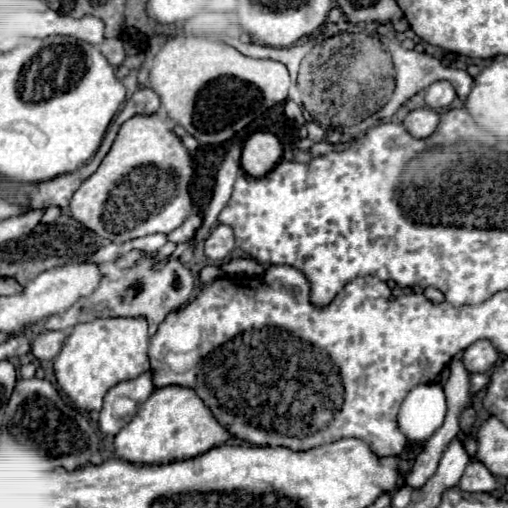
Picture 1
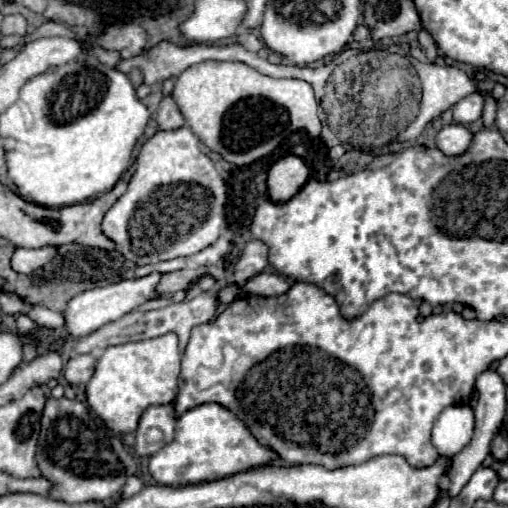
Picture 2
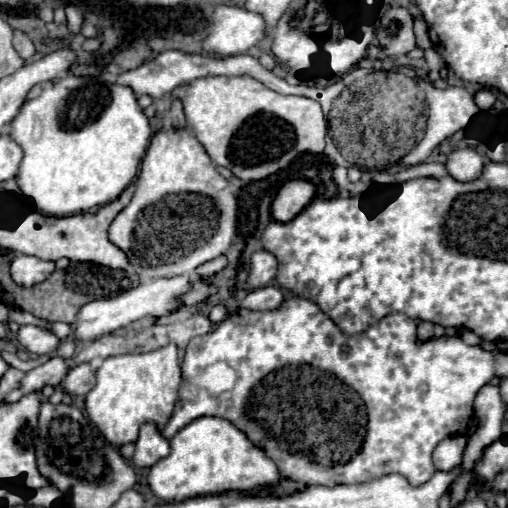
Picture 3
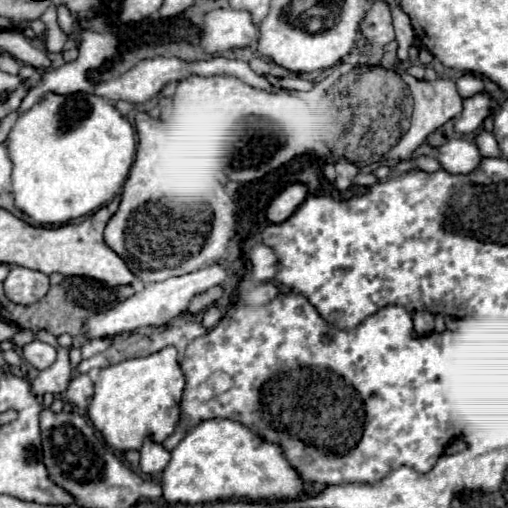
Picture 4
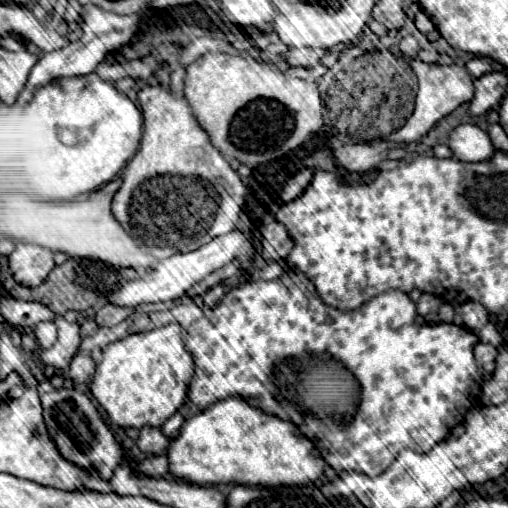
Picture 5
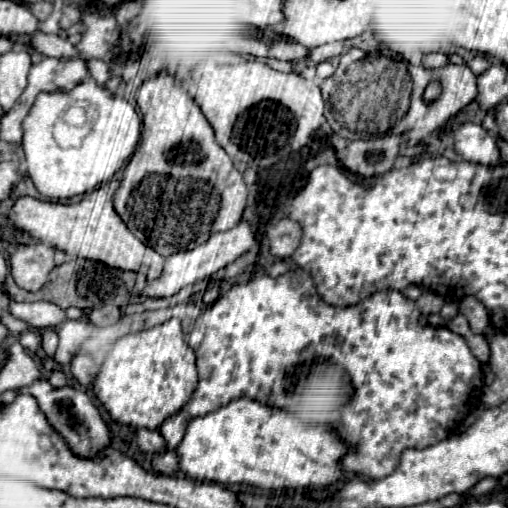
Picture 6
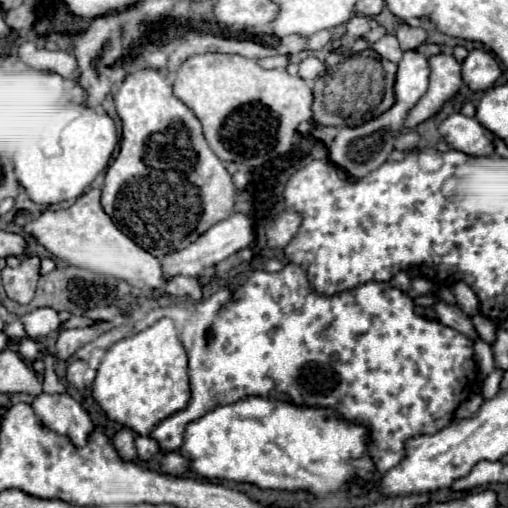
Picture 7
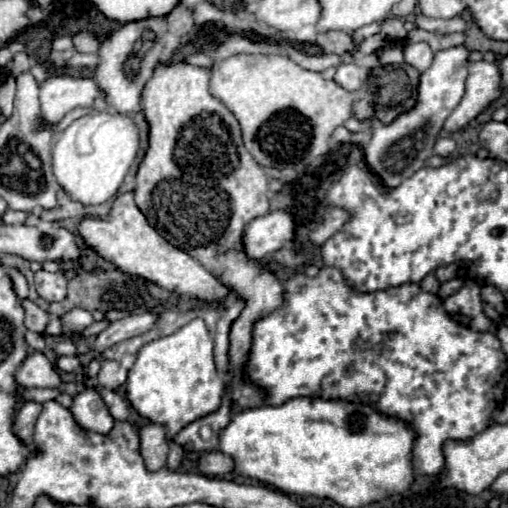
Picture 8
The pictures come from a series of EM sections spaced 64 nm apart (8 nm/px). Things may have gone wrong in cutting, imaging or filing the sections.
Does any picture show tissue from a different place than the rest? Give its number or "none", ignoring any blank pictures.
none

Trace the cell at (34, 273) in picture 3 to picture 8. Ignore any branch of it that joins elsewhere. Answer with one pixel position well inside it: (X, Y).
(52, 287)

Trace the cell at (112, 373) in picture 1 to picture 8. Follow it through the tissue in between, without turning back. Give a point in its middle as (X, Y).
(174, 381)

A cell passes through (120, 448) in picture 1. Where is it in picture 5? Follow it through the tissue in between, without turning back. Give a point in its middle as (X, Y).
(231, 443)

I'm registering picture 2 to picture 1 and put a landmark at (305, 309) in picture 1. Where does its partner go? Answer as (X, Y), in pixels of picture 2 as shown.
(334, 329)

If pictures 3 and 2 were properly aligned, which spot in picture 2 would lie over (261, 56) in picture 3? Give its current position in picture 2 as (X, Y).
(252, 39)

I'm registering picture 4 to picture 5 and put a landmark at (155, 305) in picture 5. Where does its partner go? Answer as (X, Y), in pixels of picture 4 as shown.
(152, 325)

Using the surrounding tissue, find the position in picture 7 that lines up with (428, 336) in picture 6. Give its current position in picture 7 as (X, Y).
(420, 327)

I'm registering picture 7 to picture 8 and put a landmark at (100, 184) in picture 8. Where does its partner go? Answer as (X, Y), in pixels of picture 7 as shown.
(67, 184)

